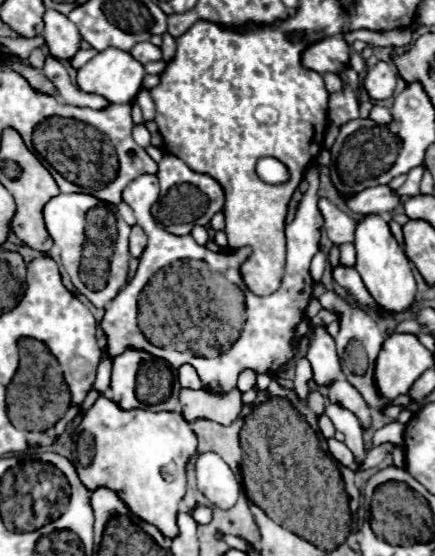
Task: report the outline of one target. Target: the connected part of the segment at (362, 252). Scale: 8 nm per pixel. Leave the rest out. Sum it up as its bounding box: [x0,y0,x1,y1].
[355,216,415,314]

